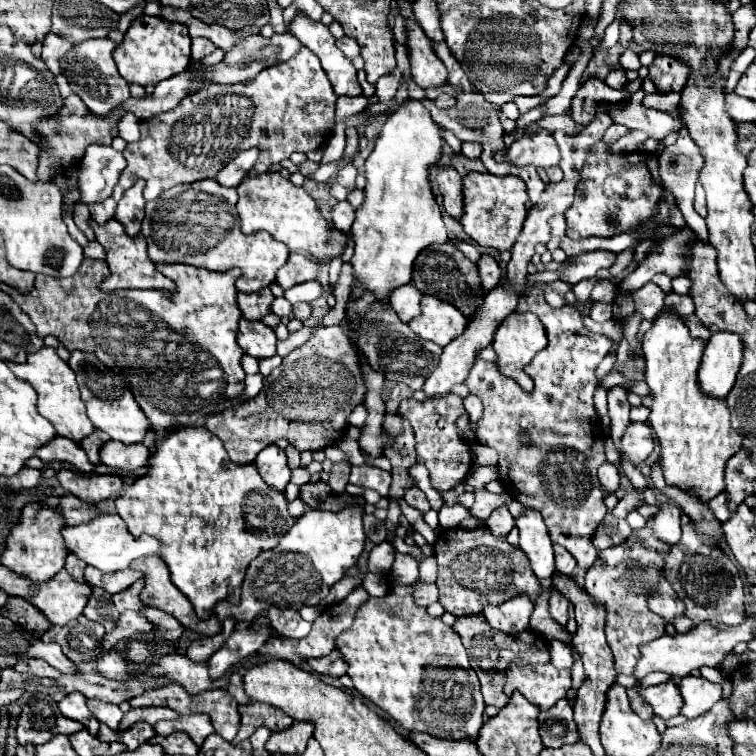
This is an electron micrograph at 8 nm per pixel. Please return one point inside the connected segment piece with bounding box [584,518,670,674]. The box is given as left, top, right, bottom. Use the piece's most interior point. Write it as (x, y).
(620, 578)

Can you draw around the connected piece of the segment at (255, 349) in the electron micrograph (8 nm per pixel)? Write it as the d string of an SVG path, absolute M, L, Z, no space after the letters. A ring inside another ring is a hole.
M240 320L238 326L238 338L236 342L240 344L240 348L254 356L254 358L268 358L276 354L276 334L272 332L270 326L262 324L262 322L250 322L250 320Z

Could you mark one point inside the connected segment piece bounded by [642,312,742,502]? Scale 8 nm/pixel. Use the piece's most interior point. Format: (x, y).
(694, 430)

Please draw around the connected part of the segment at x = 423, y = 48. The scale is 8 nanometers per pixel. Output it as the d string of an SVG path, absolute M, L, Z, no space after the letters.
M406 20L408 30L408 50L410 50L410 64L412 64L412 80L428 90L440 88L448 84L448 72L442 60L432 52L430 40L424 36L422 28L410 20Z

